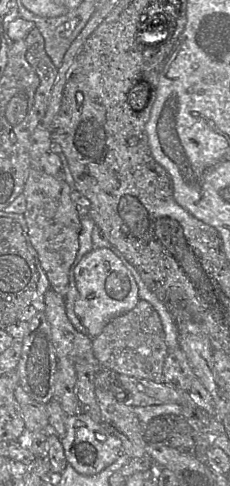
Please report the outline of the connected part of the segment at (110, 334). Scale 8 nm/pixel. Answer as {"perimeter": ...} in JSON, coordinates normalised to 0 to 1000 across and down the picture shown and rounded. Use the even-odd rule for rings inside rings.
{"perimeter":[[[604,617],[574,638],[487,656],[443,683],[400,698],[400,714],[422,747],[452,759],[500,770],[709,786],[709,755],[735,716],[696,652],[670,632],[630,617]]]}

